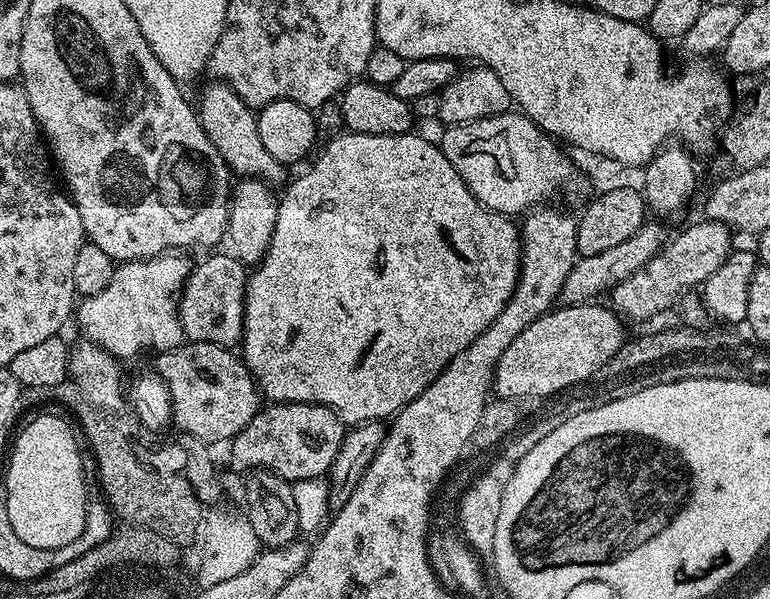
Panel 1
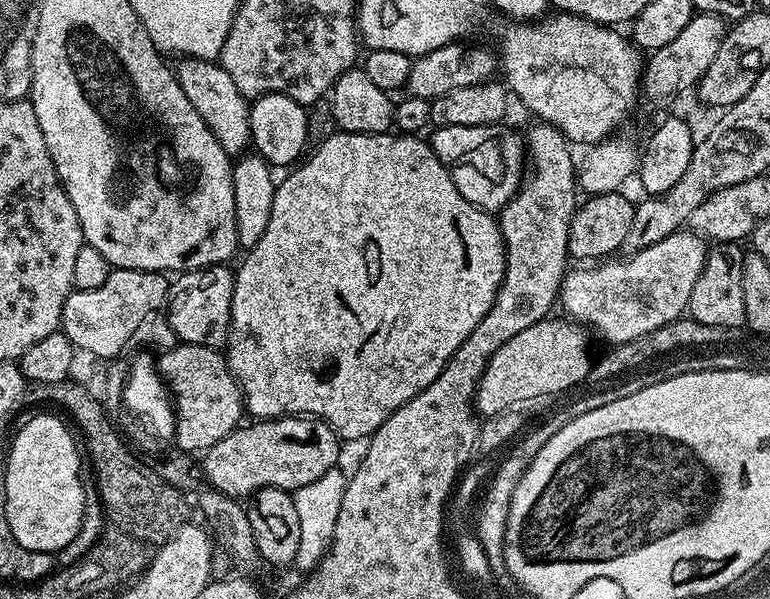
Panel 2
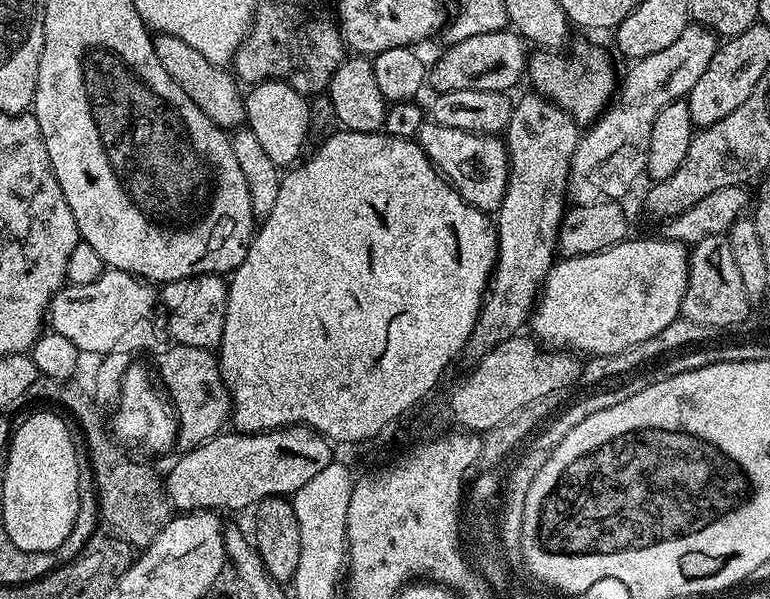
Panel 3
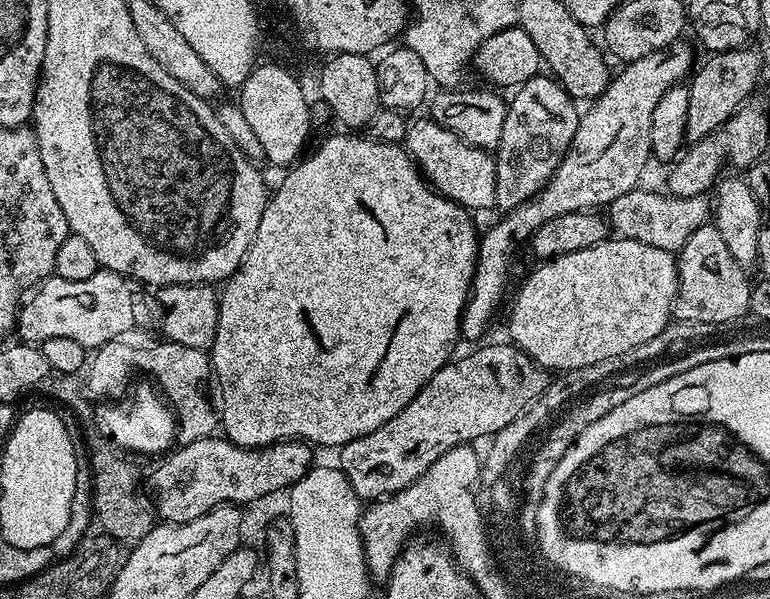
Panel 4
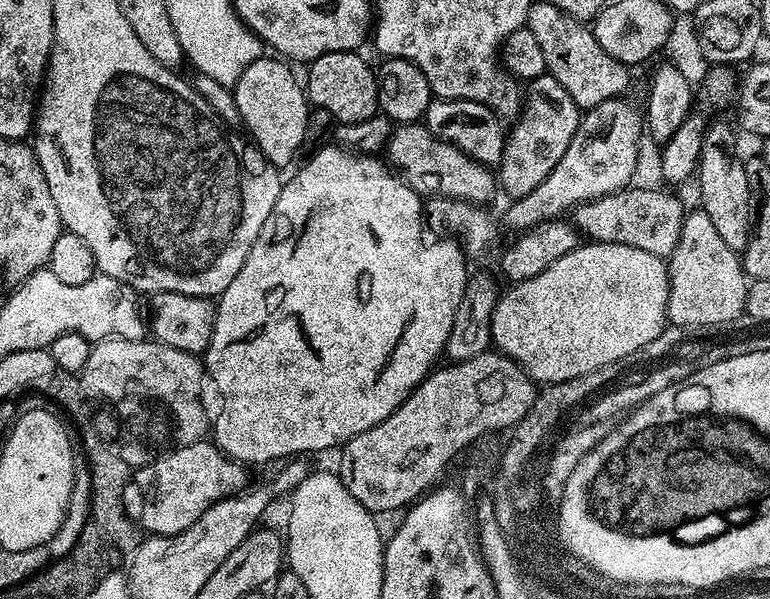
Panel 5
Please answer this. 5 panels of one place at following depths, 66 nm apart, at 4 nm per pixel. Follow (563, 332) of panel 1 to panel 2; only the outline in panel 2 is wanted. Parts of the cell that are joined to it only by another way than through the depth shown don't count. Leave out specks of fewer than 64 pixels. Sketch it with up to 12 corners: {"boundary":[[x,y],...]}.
{"boundary":[[538,321],[492,355],[474,407],[567,393],[594,365],[589,329]]}

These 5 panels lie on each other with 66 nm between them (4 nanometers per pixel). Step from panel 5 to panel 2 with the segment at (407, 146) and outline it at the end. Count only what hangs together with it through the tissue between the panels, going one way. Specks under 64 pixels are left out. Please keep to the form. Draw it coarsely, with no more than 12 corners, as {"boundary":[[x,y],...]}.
{"boundary":[[507,123],[430,136],[458,194],[499,213],[526,175]]}

